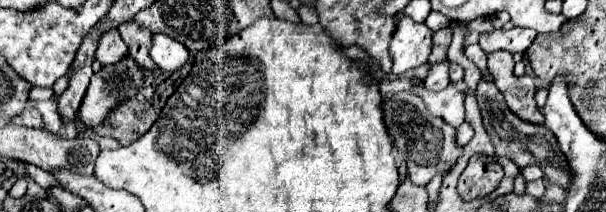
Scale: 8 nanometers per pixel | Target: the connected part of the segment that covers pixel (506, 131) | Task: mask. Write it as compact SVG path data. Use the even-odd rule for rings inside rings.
M480 80L478 88L476 88L476 98L478 98L480 110L482 110L484 128L490 134L498 156L510 158L514 164L518 164L518 168L526 168L530 164L538 164L538 166L542 166L542 170L544 170L544 174L548 176L550 182L560 184L562 188L568 186L570 172L568 172L568 166L566 166L566 158L558 150L556 138L546 126L524 122L514 112L510 112L510 108L504 102L504 96L496 88L496 84L490 82L490 80Z

